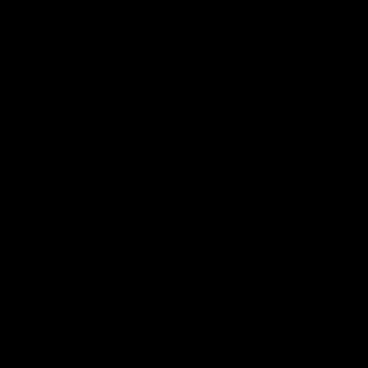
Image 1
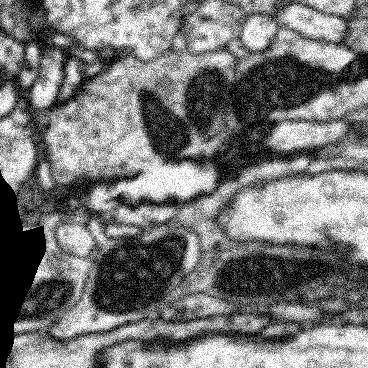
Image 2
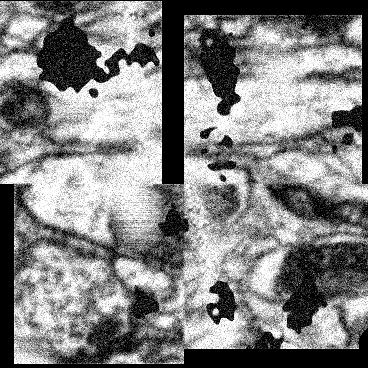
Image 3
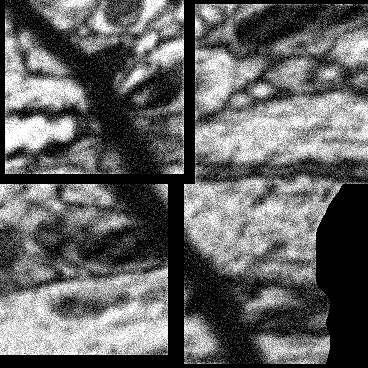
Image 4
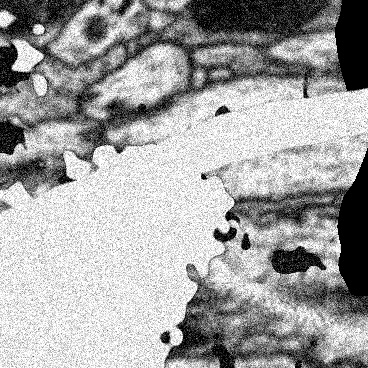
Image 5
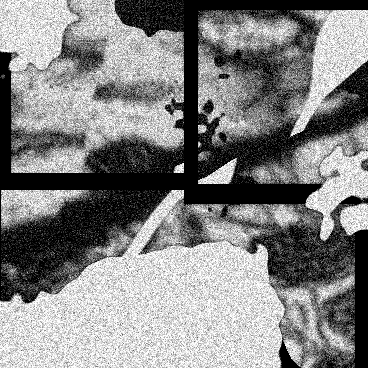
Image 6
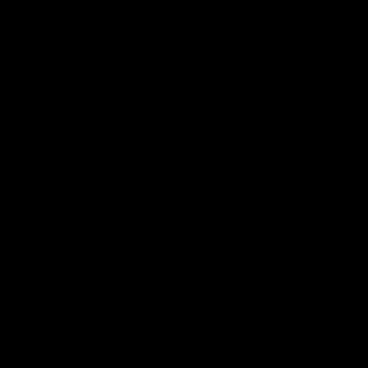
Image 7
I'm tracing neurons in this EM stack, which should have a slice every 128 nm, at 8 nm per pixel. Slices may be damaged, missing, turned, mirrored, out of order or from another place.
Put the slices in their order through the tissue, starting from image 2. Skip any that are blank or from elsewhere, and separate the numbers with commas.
2, 4, 5, 3, 6

